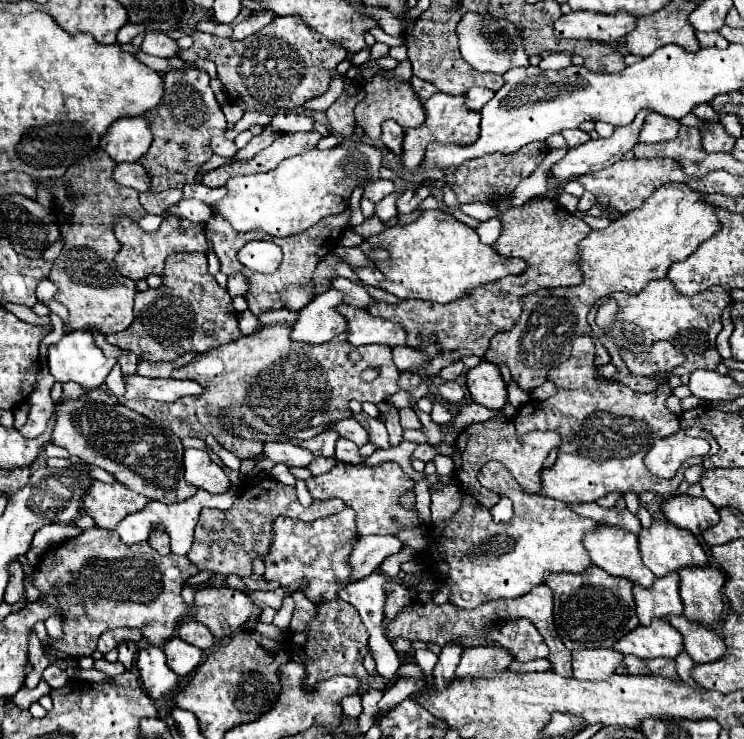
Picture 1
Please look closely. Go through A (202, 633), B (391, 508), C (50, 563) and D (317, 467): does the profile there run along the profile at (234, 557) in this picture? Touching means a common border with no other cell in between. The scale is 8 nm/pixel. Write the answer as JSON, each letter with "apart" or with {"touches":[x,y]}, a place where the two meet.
{"A":"apart","B":{"touches":[331,498]},"C":{"touches":[193,563]},"D":"apart"}

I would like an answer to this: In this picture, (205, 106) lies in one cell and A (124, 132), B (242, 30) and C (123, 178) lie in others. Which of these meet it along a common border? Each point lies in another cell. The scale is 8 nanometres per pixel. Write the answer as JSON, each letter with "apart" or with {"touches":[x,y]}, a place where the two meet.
{"A":{"touches":[151,140]},"B":"apart","C":{"touches":[146,173]}}

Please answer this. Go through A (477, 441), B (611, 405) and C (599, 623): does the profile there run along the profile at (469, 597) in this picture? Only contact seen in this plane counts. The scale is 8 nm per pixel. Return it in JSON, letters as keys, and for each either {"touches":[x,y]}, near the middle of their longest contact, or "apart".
{"A":{"touches":[506,470]},"B":{"touches":[553,499]},"C":{"touches":[565,571]}}

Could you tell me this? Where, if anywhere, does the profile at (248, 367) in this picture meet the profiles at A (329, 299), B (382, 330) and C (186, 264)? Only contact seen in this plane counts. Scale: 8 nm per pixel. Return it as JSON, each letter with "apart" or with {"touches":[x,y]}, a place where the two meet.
{"A":{"touches":[312,343]},"B":{"touches":[364,345]},"C":{"touches":[220,346]}}

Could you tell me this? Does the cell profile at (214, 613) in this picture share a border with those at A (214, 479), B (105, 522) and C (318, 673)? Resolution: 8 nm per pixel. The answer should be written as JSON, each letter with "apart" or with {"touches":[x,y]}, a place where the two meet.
{"A":"apart","B":"apart","C":"apart"}

